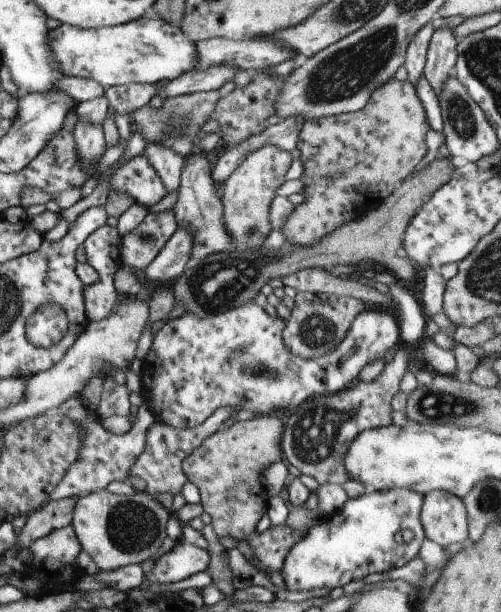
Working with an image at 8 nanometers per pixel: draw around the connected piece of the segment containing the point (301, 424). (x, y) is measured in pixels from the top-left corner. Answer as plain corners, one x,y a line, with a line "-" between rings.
425,332
419,345
405,346
402,343
373,382
358,380
338,393
310,398
301,406
294,407
283,433
284,461
295,466
302,474
316,478
321,484
344,485
351,479
344,465
351,443
366,430
392,423
392,400
401,390
403,377
406,372
421,365
428,365
438,374
450,376
454,375
457,367
451,351
434,344
432,333

